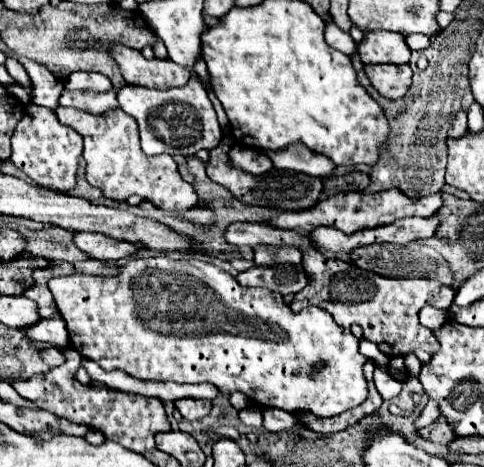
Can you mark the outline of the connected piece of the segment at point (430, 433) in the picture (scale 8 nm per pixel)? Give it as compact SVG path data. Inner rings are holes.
M439 416L431 426L421 428L421 430L419 430L419 436L425 438L425 440L431 440L431 442L435 442L435 444L449 444L455 434L453 434L451 426L447 424L447 420L445 420L443 416Z

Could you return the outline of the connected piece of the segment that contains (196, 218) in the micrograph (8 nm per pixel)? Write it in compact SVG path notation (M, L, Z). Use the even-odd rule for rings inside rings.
M187 210L187 212L183 212L181 214L183 218L187 218L187 220L191 220L191 222L197 222L197 224L203 224L203 226L207 226L207 224L211 224L213 222L213 212L209 212L209 210Z

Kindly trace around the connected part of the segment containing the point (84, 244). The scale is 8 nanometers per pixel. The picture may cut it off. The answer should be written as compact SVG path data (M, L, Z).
M77 232L73 238L75 246L97 260L121 260L135 254L141 246L133 246L129 242L119 242L103 234L95 232Z

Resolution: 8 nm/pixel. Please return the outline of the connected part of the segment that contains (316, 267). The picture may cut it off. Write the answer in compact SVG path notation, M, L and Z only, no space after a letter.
M233 222L225 230L225 240L235 246L245 244L275 244L275 246L299 246L303 252L301 266L309 274L309 284L295 294L291 302L293 312L301 312L309 306L317 306L333 314L335 322L341 326L359 324L363 328L363 338L377 344L377 348L387 356L407 356L415 350L425 350L435 354L439 350L439 342L435 334L421 326L419 310L425 304L447 310L455 298L455 290L451 286L443 286L435 280L427 278L385 278L375 272L367 272L357 268L355 264L333 260L323 256L319 250L311 248L309 238L293 232L271 228L269 224L249 224L249 222Z

